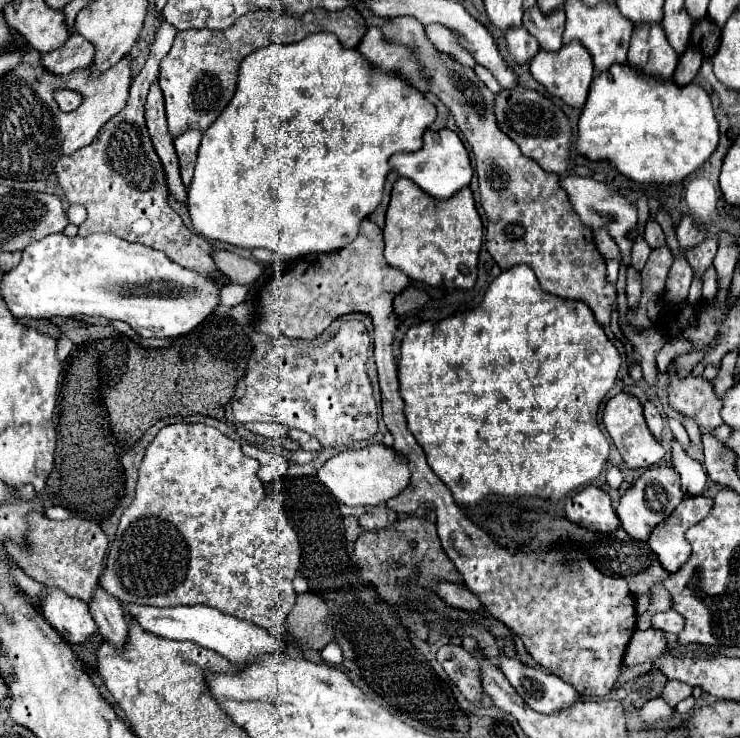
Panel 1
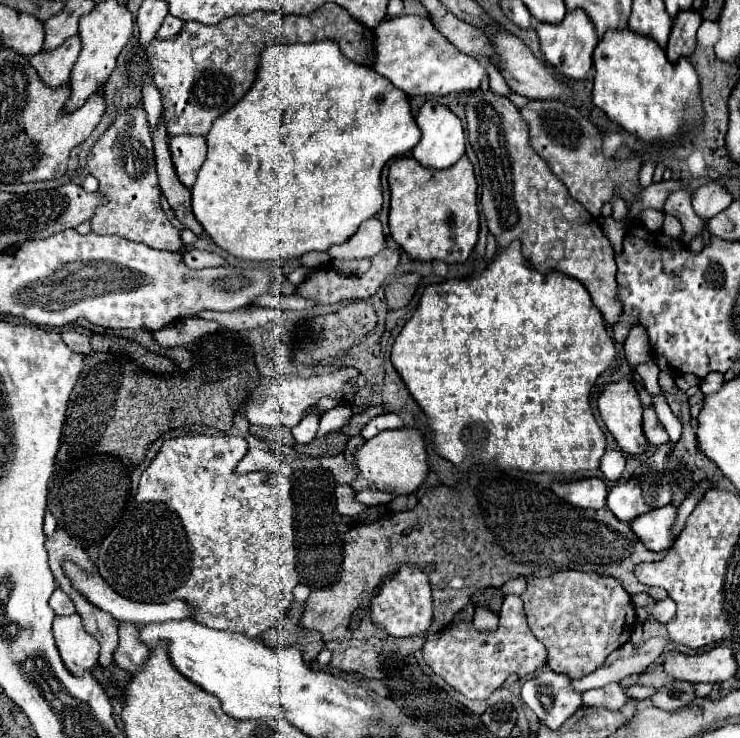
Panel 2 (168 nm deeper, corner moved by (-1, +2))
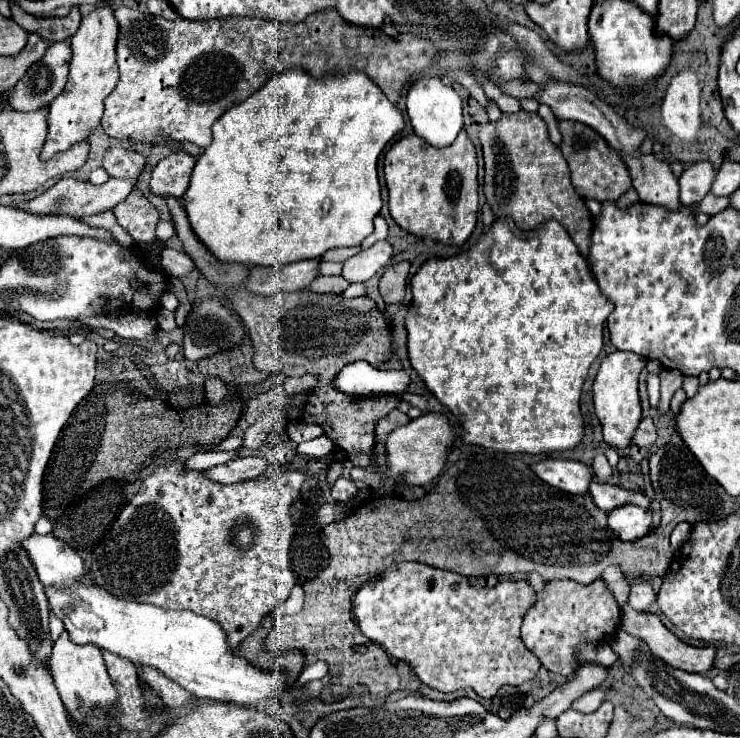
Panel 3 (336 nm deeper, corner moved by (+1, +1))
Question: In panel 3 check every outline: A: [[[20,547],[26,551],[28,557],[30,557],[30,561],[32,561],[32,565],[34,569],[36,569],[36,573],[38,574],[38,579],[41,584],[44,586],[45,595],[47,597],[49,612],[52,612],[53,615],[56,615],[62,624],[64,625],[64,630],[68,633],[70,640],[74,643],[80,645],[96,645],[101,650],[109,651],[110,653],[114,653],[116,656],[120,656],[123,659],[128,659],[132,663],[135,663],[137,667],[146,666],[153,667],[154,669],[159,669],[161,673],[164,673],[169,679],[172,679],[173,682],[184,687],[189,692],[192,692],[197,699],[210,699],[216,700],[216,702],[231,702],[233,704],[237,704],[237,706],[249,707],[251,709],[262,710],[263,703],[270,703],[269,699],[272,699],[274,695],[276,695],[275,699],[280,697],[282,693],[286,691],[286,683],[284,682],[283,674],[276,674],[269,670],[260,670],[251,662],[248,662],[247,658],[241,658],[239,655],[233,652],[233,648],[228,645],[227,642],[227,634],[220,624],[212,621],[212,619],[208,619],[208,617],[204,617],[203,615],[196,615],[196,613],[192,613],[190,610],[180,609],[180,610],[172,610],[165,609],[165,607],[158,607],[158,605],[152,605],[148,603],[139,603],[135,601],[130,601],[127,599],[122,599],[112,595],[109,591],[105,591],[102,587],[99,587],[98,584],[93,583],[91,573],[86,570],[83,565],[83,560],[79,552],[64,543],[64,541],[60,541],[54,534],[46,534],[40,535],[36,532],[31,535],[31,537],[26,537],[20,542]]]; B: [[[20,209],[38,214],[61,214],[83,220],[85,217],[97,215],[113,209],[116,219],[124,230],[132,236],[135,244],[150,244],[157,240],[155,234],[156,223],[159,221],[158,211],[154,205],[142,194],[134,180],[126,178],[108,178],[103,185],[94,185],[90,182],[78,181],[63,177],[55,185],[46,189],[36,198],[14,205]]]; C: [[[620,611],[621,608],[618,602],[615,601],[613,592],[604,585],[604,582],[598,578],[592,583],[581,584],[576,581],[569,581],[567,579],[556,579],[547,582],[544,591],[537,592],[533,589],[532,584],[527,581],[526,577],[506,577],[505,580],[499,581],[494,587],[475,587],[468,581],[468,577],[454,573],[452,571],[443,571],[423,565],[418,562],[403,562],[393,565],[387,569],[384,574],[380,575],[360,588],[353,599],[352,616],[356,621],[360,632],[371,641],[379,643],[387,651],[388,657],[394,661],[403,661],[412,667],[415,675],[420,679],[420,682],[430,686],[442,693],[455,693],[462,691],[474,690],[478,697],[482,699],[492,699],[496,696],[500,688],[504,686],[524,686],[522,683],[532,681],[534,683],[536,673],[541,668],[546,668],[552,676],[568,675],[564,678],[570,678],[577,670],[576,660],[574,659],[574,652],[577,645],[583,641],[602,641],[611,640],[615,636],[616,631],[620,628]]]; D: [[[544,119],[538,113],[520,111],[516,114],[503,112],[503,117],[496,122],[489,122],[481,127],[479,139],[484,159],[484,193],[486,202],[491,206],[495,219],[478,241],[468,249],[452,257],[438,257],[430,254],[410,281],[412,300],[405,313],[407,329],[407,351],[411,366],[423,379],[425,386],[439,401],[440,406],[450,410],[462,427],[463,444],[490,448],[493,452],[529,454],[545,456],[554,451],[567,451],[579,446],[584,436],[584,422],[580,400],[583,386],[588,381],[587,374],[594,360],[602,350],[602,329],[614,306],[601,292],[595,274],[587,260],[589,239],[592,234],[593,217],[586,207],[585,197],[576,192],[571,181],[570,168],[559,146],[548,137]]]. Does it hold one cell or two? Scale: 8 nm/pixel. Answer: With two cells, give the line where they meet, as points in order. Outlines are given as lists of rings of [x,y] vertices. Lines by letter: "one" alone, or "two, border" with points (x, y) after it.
A: two, border (92, 583), (80, 581), (72, 583), (67, 587), (44, 586)
B: two, border (135, 184), (128, 194), (112, 208)
C: two, border (537, 592), (535, 601), (523, 616), (520, 626), (520, 638), (543, 667)
D: two, border (495, 218), (507, 215), (523, 230), (534, 229), (548, 219), (555, 219), (586, 258)

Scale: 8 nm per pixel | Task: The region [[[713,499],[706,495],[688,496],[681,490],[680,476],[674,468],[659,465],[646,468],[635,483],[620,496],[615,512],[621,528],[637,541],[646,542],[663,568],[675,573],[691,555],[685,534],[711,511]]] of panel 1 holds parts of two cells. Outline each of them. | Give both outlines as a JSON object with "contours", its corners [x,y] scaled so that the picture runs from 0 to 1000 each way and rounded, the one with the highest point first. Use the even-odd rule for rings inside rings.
{"contours":[[[[891,630],[873,634],[858,654],[838,672],[831,694],[839,706],[839,715],[861,733],[873,734],[884,713],[900,705],[927,671],[920,664],[919,645],[911,634]]],[[[954,671],[930,672],[920,678],[900,705],[884,713],[873,736],[896,770],[912,776],[934,752],[934,738],[926,724],[961,692],[964,676]]]]}

